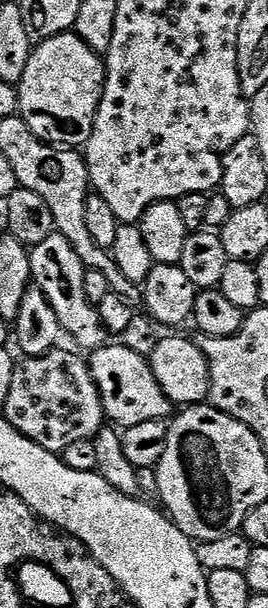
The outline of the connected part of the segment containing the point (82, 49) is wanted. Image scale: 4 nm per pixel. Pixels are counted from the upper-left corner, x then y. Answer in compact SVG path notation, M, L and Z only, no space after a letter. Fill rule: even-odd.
M60 33L34 48L16 90L19 115L37 138L50 145L78 148L89 141L94 129L94 117L105 90L105 63L76 33ZM74 109L86 115L82 131L73 115Z

